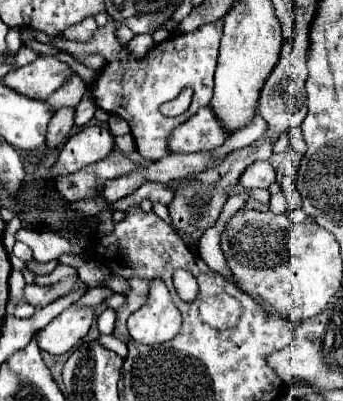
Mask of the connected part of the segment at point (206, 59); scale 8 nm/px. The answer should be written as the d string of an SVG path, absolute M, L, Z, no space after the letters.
M222 20L212 24L204 24L190 34L172 34L162 44L154 46L142 60L134 60L126 54L126 48L118 44L114 36L114 24L108 22L104 28L98 28L94 38L86 44L66 40L64 36L56 36L54 46L66 50L74 56L88 56L100 54L106 58L106 68L102 70L100 78L94 82L92 96L100 108L110 114L122 116L132 130L138 154L148 160L156 162L170 152L168 138L174 128L184 124L184 114L176 118L168 118L160 114L160 106L168 102L168 98L176 98L184 88L192 88L192 100L210 100L214 88L214 70L218 64L218 46L222 38Z

